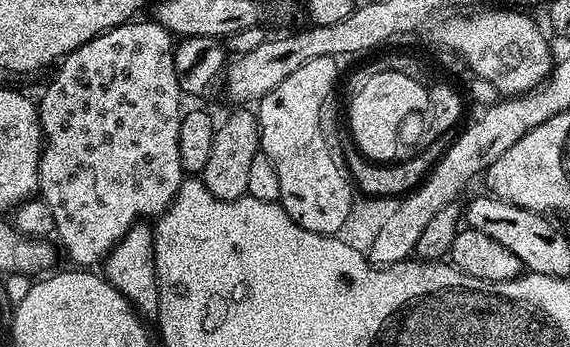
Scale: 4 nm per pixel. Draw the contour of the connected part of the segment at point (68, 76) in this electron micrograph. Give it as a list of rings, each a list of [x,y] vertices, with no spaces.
[[[130,20],[121,26],[111,28],[105,34],[97,34],[87,44],[83,44],[65,55],[56,67],[57,75],[50,80],[45,95],[39,98],[41,133],[43,135],[39,176],[37,177],[39,198],[45,202],[47,208],[51,210],[51,215],[54,216],[55,238],[64,257],[66,254],[73,261],[70,263],[77,268],[93,268],[96,267],[96,262],[97,265],[104,263],[107,255],[115,248],[115,244],[119,240],[123,240],[123,236],[132,226],[142,220],[160,218],[165,213],[165,209],[175,200],[185,174],[183,164],[179,160],[179,124],[183,113],[183,105],[181,106],[183,91],[173,59],[175,35],[159,25],[156,20],[137,21]]]

